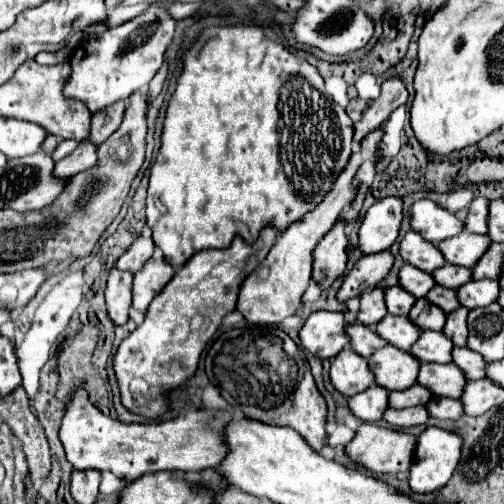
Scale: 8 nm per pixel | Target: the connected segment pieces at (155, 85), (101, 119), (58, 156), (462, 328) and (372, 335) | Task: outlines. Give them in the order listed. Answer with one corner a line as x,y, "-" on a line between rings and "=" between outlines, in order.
164,62
162,64
162,68
158,70
158,74
152,78
152,82
150,82
150,90
148,90
148,94
150,94
150,100
154,100
158,94
160,94
160,90
162,90
162,84
164,84
164,80
166,80
166,76
168,76
168,62
=
118,100
116,104
110,104
108,108
104,108
104,112
96,112
92,118
92,132
90,132
90,140
100,146
112,132
118,130
120,122
124,116
124,102
=
62,140
60,144
58,144
58,148
54,150
54,154
52,154
52,158
58,162
58,160
62,160
62,158
66,158
68,154
72,154
74,150
76,150
76,146
78,146
78,142
76,140
=
460,306
458,310
448,314
448,320
446,320
446,326
442,332
454,342
454,346
466,346
466,342
468,342
468,324
466,324
468,312
470,312
468,308
=
350,324
346,326
346,332
350,336
350,344
352,344
352,350
358,352
360,356
364,358
370,358
378,348
384,348
388,342
384,342
380,336
376,336
376,332
366,326
366,324

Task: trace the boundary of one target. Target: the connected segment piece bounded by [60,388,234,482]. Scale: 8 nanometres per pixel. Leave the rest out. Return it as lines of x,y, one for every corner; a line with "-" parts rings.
76,390
66,406
60,426
60,440
68,462
76,470
108,470
114,476
132,482
148,470
182,470
200,472
220,466
228,454
224,428
232,422
228,410
190,410
160,424
124,424
104,416
90,400
86,390

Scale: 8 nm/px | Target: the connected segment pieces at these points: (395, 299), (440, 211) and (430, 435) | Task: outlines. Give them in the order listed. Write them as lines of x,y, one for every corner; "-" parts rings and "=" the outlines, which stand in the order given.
400,284
390,286
386,290
386,308
390,314
408,314
414,302
416,302
416,298
408,296
408,292
404,292
400,288
=
418,200
412,206
412,230
432,244
456,236
464,230
464,220
432,200
=
430,426
418,436
414,464
410,468
412,492
436,492
448,484
460,462
462,440
456,432

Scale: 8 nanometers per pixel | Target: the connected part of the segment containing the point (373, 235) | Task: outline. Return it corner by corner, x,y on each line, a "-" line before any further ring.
388,196
376,202
360,226
360,250
374,254
388,250
398,238
402,224
402,198

